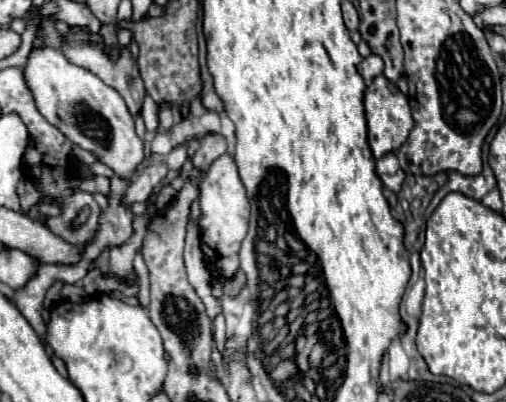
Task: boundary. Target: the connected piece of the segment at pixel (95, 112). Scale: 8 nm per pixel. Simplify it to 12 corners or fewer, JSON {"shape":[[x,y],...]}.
{"shape":[[32,48],[38,112],[116,176],[144,158],[122,96],[58,48]]}

